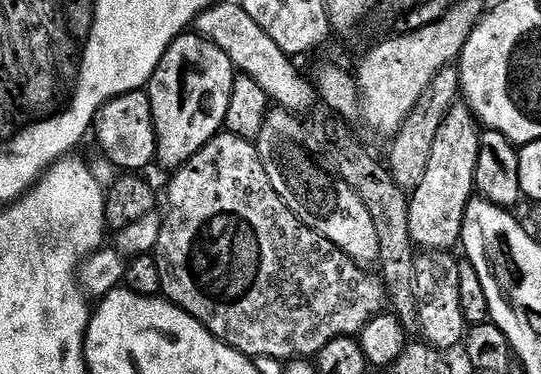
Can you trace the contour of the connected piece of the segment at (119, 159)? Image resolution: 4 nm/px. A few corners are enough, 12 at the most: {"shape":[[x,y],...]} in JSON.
{"shape":[[146,91],[105,105],[93,125],[102,155],[127,174],[157,160]]}

